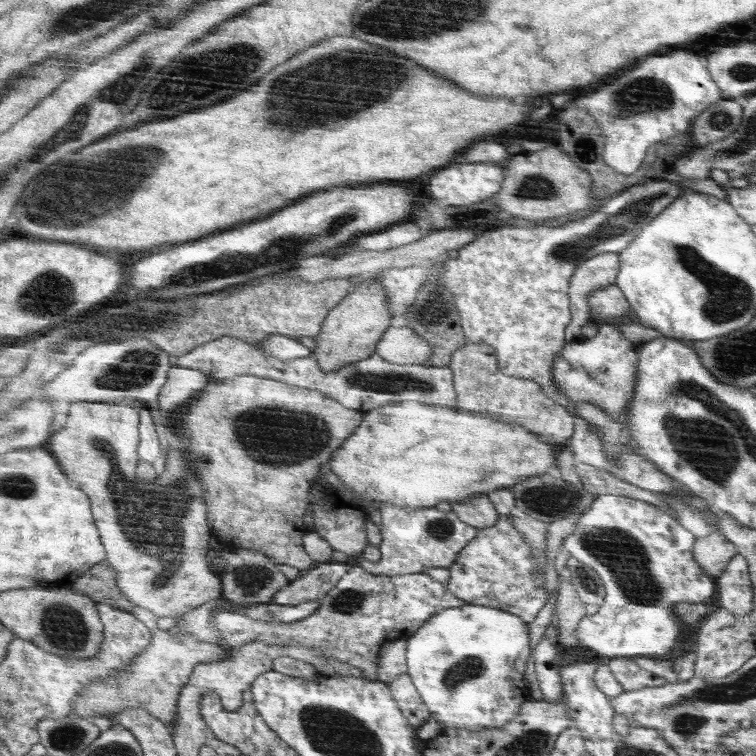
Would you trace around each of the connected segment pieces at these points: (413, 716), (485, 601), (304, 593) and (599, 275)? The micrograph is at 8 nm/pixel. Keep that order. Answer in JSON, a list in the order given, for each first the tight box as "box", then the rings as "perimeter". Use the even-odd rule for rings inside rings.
[{"box":[388,673,430,730],"perimeter":[[[408,673],[398,675],[398,678],[390,681],[388,686],[394,696],[394,700],[401,708],[401,712],[408,718],[409,723],[417,730],[426,723],[430,717],[430,711],[426,708],[413,679]]]},{"box":[446,515,548,623],"perimeter":[[[512,515],[499,516],[492,526],[478,530],[476,538],[458,554],[456,562],[448,567],[450,580],[446,582],[446,588],[468,604],[502,609],[531,623],[548,600],[548,591],[533,584],[534,567],[538,567],[538,560],[534,560],[533,549],[526,542],[526,536],[514,528]]]},{"box":[272,561,351,605],"perimeter":[[[337,561],[319,563],[316,568],[305,571],[290,587],[278,591],[272,602],[279,605],[297,605],[318,600],[335,588],[342,575],[348,572],[350,565],[351,563]]]},{"box":[565,252,620,343],"perimeter":[[[604,252],[576,266],[568,286],[570,323],[566,326],[565,343],[579,342],[582,328],[592,322],[588,296],[604,286],[615,284],[620,268],[619,253]]]}]

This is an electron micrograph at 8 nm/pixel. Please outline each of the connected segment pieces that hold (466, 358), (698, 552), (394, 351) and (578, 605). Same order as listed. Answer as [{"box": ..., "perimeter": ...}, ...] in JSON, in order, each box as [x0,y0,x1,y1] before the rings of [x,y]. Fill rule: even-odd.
[{"box":[449,343,574,446],"perimeter":[[[467,343],[460,351],[454,352],[449,368],[455,378],[458,410],[474,411],[493,415],[509,423],[516,423],[534,431],[545,442],[560,446],[571,439],[574,432],[574,418],[564,406],[550,400],[545,390],[536,381],[505,376],[498,369],[497,353],[488,344]]]},{"box":[693,532,739,580],"perimeter":[[[718,532],[706,537],[698,537],[693,552],[697,563],[715,580],[718,580],[718,576],[722,576],[722,572],[739,553],[737,545]]]},{"box":[376,326,433,365],"perimeter":[[[406,326],[390,327],[377,345],[376,353],[392,364],[422,365],[433,354],[433,346]]]},{"box":[555,572,586,648],"perimeter":[[[565,572],[562,575],[555,606],[558,620],[558,643],[564,648],[578,648],[581,644],[576,637],[576,628],[578,628],[578,622],[585,616],[586,604],[576,594],[576,589],[569,582],[569,577]]]}]

